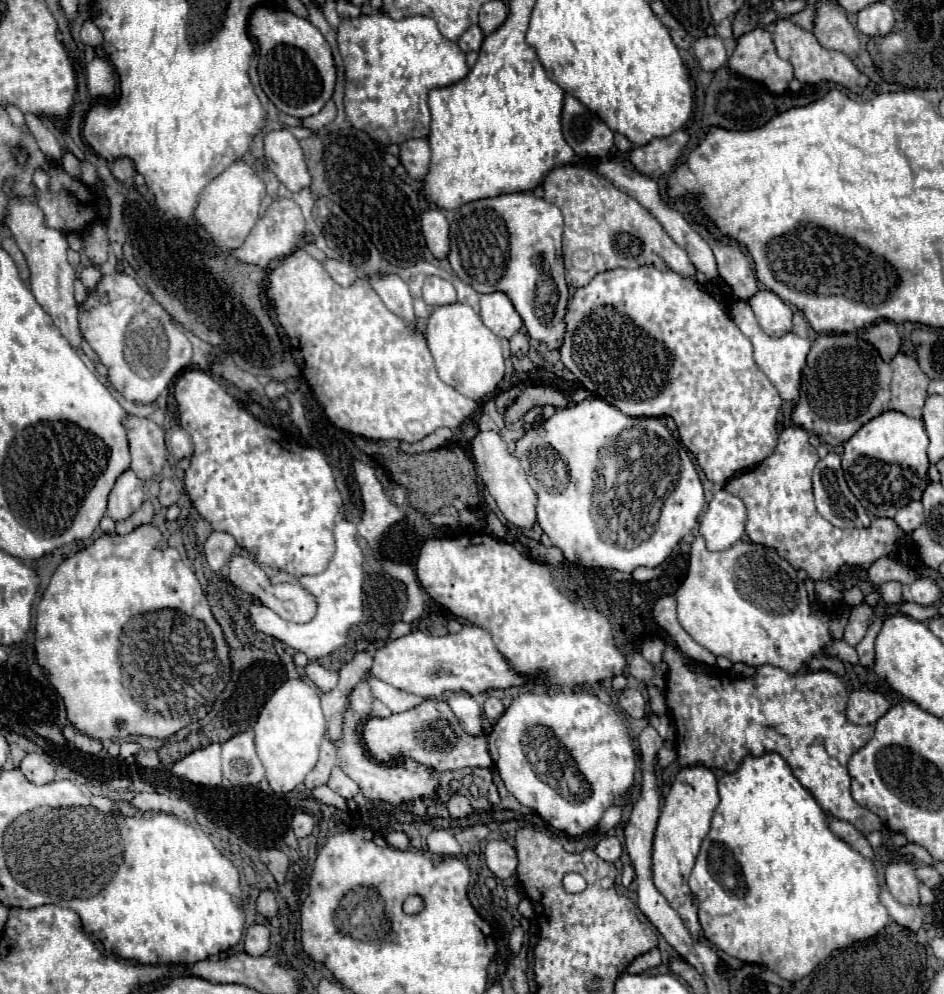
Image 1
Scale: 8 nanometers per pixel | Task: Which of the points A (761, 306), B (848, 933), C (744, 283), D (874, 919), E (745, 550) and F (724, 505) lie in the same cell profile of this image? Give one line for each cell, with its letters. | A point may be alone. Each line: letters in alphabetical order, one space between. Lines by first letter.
A
B D
C
E
F

